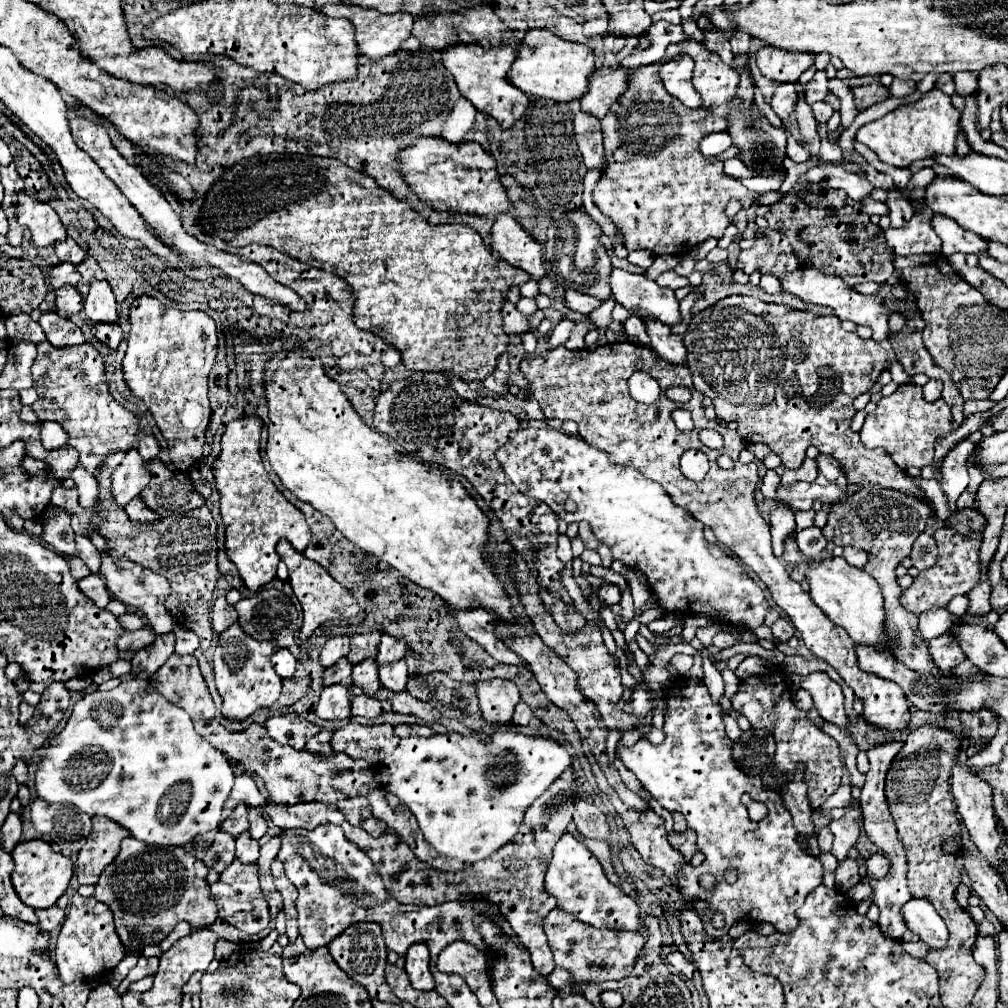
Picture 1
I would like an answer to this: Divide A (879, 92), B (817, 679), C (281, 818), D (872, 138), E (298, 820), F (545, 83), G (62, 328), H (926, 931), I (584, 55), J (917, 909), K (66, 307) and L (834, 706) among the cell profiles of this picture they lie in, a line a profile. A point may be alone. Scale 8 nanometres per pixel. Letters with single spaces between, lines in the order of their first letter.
A
B L
C E
D
F I
G
H J
K

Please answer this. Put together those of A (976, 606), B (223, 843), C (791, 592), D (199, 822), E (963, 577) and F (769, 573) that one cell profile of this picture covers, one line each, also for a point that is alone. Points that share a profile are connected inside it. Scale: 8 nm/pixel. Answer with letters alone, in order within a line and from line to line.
A
B
C F
D
E

